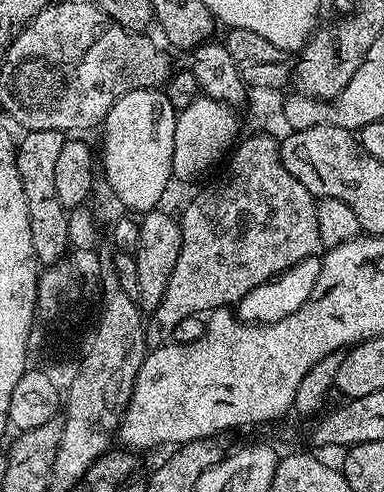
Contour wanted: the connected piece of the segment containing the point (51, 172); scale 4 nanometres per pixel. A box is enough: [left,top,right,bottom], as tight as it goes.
[16,128,71,267]

